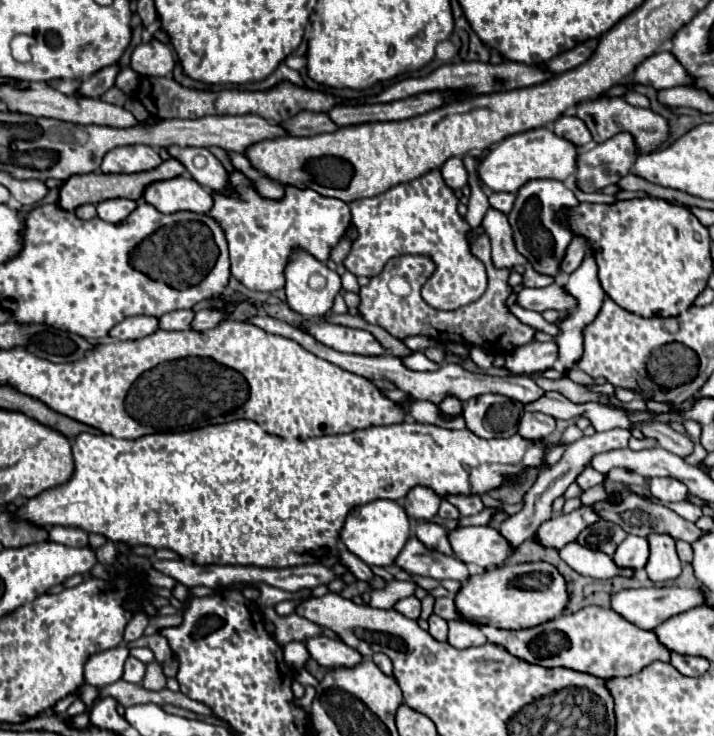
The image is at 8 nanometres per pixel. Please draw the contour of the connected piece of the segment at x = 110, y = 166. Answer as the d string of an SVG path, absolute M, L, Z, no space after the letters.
M126 145L108 151L102 159L102 173L140 173L162 163L160 155L148 145Z

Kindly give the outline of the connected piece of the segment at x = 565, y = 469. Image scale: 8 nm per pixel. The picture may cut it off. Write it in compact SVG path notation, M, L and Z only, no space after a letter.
M610 429L604 431L604 433L596 432L592 436L583 436L582 439L570 443L562 455L562 459L550 467L548 471L540 471L536 483L530 487L530 491L524 495L524 507L516 513L516 515L510 515L502 525L500 525L500 533L512 543L512 545L520 545L524 543L526 539L530 539L536 529L548 521L552 515L550 515L550 507L554 503L554 499L562 497L566 493L566 489L576 481L576 477L590 465L592 457L598 455L598 453L606 453L606 451L614 451L614 449L624 449L628 447L628 439L630 439L630 431L628 429Z

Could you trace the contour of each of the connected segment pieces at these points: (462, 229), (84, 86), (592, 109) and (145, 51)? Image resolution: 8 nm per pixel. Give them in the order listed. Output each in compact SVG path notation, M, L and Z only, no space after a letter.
M430 171L412 183L400 183L376 199L358 199L350 203L352 223L358 231L344 267L356 277L376 277L396 255L430 255L436 263L434 275L426 281L424 301L434 309L456 309L482 297L486 291L484 265L470 253L470 225L458 215L452 189L446 189L440 171Z
M118 65L100 69L96 75L88 77L86 81L80 83L78 95L80 95L80 97L92 97L92 99L98 99L98 97L104 95L110 87L114 87L114 79L116 79L118 71L120 71Z
M600 97L594 101L584 101L576 107L576 115L586 123L586 127L590 129L596 143L602 143L602 141L606 141L606 139L610 139L622 131L630 133L634 137L634 143L636 143L636 153L652 153L670 137L668 119L654 113L652 109L632 107L622 97Z
M152 39L146 45L138 45L132 53L130 67L144 77L164 77L172 73L176 61L168 45Z

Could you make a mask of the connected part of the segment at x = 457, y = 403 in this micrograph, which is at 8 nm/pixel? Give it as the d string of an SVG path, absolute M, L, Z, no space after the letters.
M448 395L448 397L444 397L444 399L438 403L438 409L440 409L440 415L442 415L442 417L454 419L454 417L462 415L462 405L464 405L464 403L462 403L458 397Z

